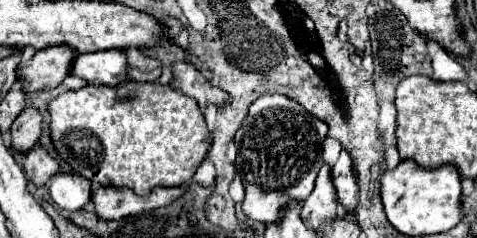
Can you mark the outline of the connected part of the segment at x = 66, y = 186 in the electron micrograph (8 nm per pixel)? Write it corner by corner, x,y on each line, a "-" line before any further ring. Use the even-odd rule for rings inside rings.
55,174
49,184
49,194
53,202
69,212
83,210
85,204
91,202
91,180
83,176
73,176
73,174

